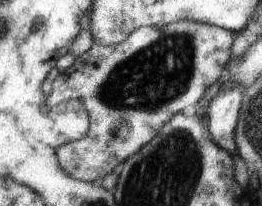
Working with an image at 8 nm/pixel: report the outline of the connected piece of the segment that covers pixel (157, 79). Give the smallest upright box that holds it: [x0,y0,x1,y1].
[46,20,237,182]

